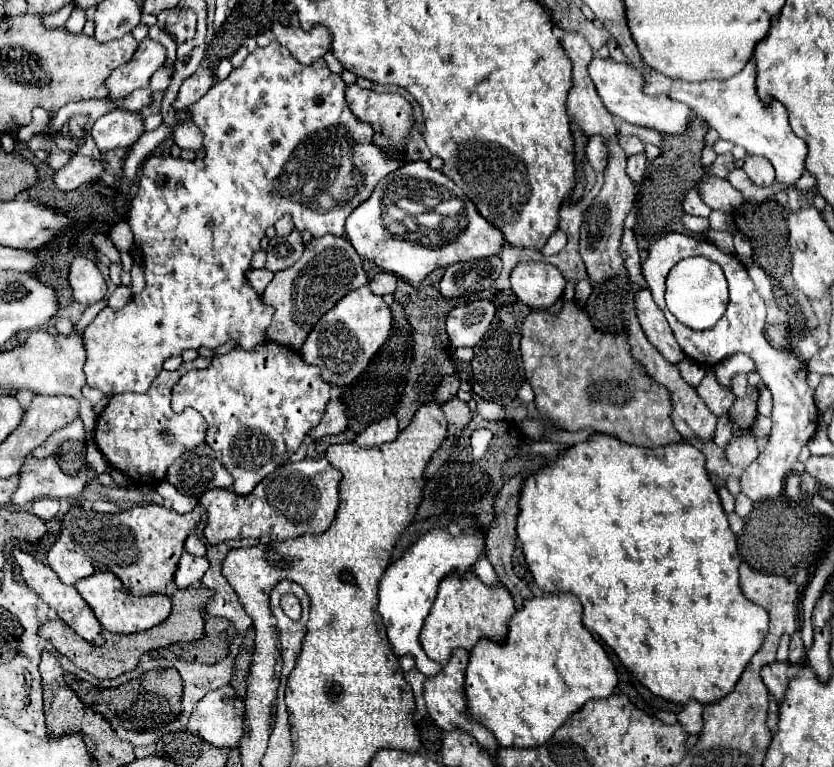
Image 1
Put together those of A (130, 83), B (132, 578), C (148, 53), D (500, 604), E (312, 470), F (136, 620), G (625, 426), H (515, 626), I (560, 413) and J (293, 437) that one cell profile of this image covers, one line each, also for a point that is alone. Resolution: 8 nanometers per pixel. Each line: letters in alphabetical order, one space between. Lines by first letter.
A C
B
D
E
F
G I
H
J

